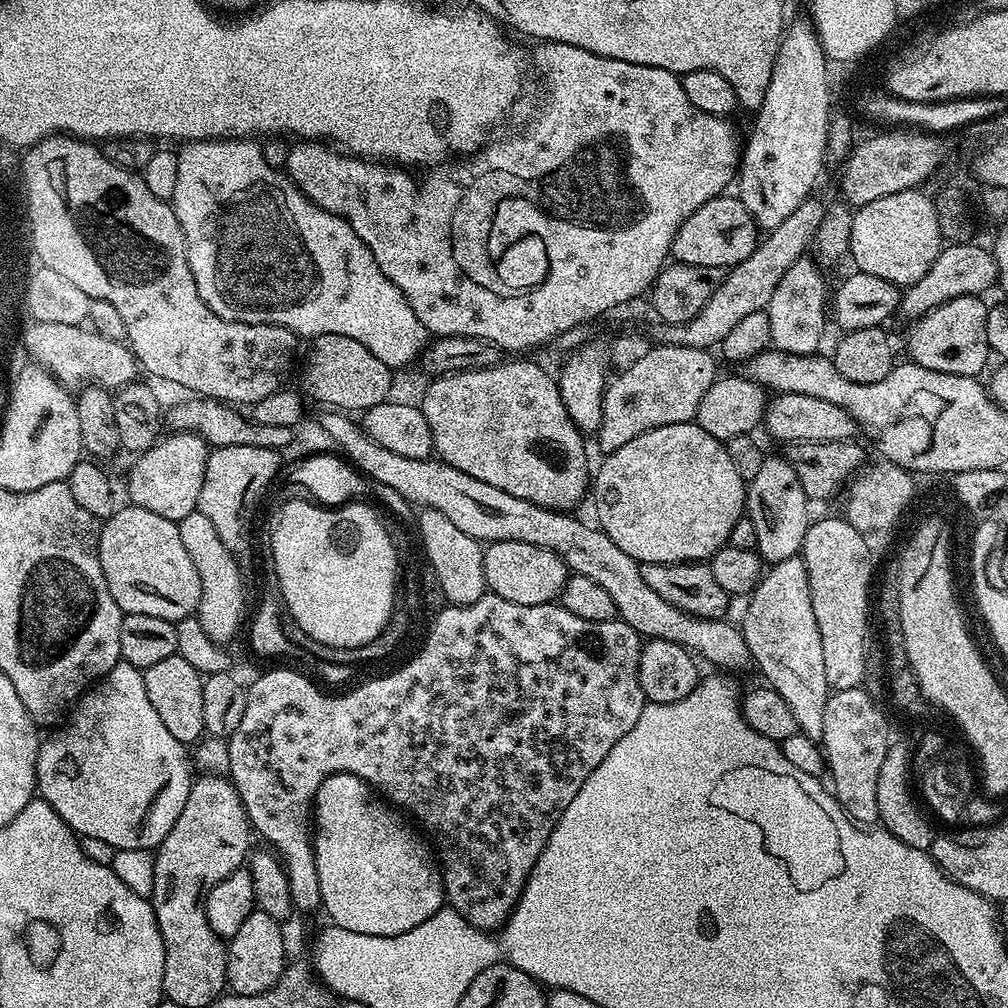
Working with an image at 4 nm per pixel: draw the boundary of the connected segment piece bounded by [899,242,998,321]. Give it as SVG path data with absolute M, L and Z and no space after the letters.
M952 242L941 247L940 254L930 266L930 270L918 282L907 285L900 301L899 311L905 312L909 321L914 321L959 296L984 294L991 284L993 287L997 283L995 255L989 249L987 252L980 244L964 243Z

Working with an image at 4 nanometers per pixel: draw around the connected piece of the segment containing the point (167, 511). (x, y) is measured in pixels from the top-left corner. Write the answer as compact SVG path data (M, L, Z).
M176 430L171 434L173 436L157 439L151 448L135 457L136 465L128 472L128 496L135 507L178 522L186 518L186 514L197 511L210 445L199 432Z

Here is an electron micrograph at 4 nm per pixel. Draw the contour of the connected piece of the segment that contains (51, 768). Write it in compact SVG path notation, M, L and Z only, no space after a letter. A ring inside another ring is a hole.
M123 662L116 664L105 676L100 677L95 687L85 692L76 701L67 720L68 725L65 728L57 727L55 729L57 732L49 740L45 739L41 743L36 755L36 787L39 795L72 827L72 831L76 833L77 837L98 838L99 841L109 843L115 850L155 850L159 848L160 843L166 838L166 834L170 834L174 822L178 822L178 814L182 814L182 806L186 806L186 798L192 789L194 768L190 763L189 749L182 742L178 742L178 738L174 738L174 734L170 734L170 730L166 730L162 718L158 718L158 710L154 710L150 697L146 694L143 671Z

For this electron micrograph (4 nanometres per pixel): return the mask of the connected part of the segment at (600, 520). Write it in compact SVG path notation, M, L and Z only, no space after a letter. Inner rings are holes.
M695 422L691 424L671 424L670 426L658 426L631 442L626 446L618 446L618 450L607 453L603 457L600 469L594 472L594 492L596 488L596 520L595 523L618 546L618 550L626 550L630 558L640 564L683 564L685 562L707 562L719 548L727 545L730 538L730 530L734 530L734 522L738 522L740 516L746 512L746 482L734 470L734 462L730 462L725 441L706 434Z

